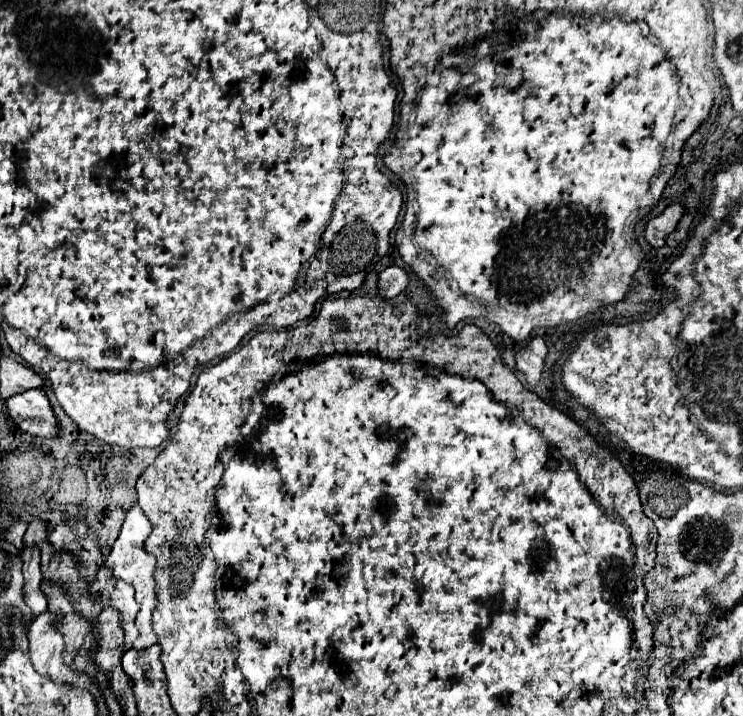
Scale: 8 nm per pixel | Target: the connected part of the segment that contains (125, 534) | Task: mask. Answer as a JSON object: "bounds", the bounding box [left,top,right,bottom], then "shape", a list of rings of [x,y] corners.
{"bounds":[106,503,158,649],"shape":[[[134,503],[130,507],[130,511],[126,513],[126,519],[124,519],[124,525],[122,525],[122,531],[118,535],[118,539],[114,541],[112,545],[112,551],[110,555],[106,557],[106,567],[112,565],[112,571],[114,571],[114,577],[130,583],[134,589],[136,589],[136,603],[140,605],[140,611],[138,611],[138,631],[140,631],[140,637],[134,641],[134,649],[146,649],[150,645],[154,645],[158,639],[156,639],[156,633],[152,629],[152,611],[156,609],[156,589],[154,589],[154,567],[156,567],[156,557],[152,553],[146,551],[144,547],[144,541],[146,537],[150,535],[152,531],[152,525],[148,521],[148,517],[144,515],[144,511],[138,507],[138,503]]]}

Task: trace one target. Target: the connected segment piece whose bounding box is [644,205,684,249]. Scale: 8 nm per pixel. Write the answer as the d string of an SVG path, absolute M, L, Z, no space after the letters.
M670 205L664 209L664 213L660 213L658 217L650 219L644 227L644 237L650 243L650 247L658 249L666 243L666 237L676 229L680 217L682 217L682 205Z

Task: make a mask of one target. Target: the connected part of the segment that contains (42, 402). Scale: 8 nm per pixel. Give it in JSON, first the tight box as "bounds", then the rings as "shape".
{"bounds":[6,389,58,437],"shape":[[[28,389],[16,393],[6,399],[6,407],[10,417],[22,431],[40,437],[54,437],[58,433],[52,407],[42,389]]]}

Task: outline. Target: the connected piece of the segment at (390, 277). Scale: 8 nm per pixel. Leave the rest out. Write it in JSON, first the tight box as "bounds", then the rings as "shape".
{"bounds":[378,265,410,299],"shape":[[[392,265],[392,267],[386,267],[380,275],[378,275],[378,295],[380,297],[386,297],[386,299],[392,299],[396,297],[398,293],[402,293],[410,283],[410,277],[408,277],[408,271],[398,267],[398,265]]]}

